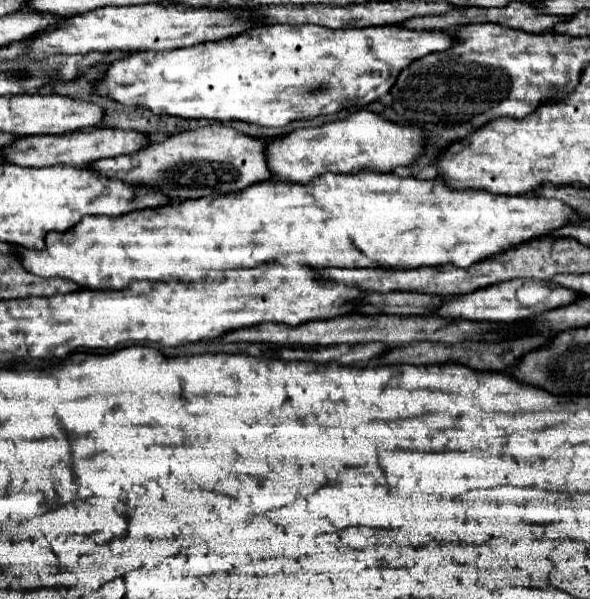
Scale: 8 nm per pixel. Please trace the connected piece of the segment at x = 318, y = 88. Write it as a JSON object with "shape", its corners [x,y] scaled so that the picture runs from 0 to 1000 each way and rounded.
{"shape":[[[469,40],[469,43],[436,43],[436,47],[422,47],[419,53],[398,60],[398,63],[381,63],[381,67],[368,67],[368,70],[341,70],[331,73],[324,80],[300,80],[300,83],[286,83],[286,87],[266,87],[266,90],[253,90],[253,87],[229,87],[222,93],[208,93],[198,97],[195,104],[185,107],[181,120],[168,130],[158,134],[158,154],[164,160],[195,167],[208,177],[239,177],[256,184],[266,194],[307,194],[307,197],[354,197],[354,200],[412,200],[422,207],[436,207],[436,210],[486,210],[497,200],[514,200],[514,197],[534,197],[534,194],[558,194],[558,190],[571,190],[581,180],[592,177],[622,177],[629,170],[636,170],[642,160],[653,160],[659,154],[659,144],[666,144],[666,137],[673,134],[673,120],[686,110],[693,110],[693,104],[731,90],[731,83],[758,83],[764,77],[764,63],[758,53],[707,53],[707,50],[690,50],[680,43],[629,43],[629,47],[598,47],[598,50],[568,50],[568,47],[554,47],[554,43],[534,43],[534,40],[514,40],[514,43],[490,43],[490,40]]]}

